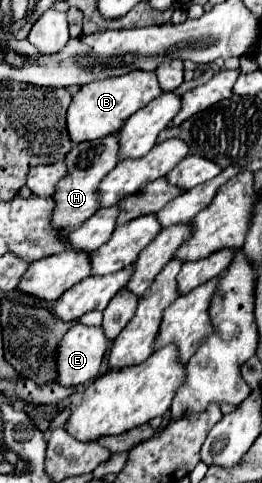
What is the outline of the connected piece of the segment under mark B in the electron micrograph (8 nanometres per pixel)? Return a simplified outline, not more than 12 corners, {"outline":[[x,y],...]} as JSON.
{"outline":[[155,72],[85,84],[67,110],[75,144],[117,134],[159,94]]}

